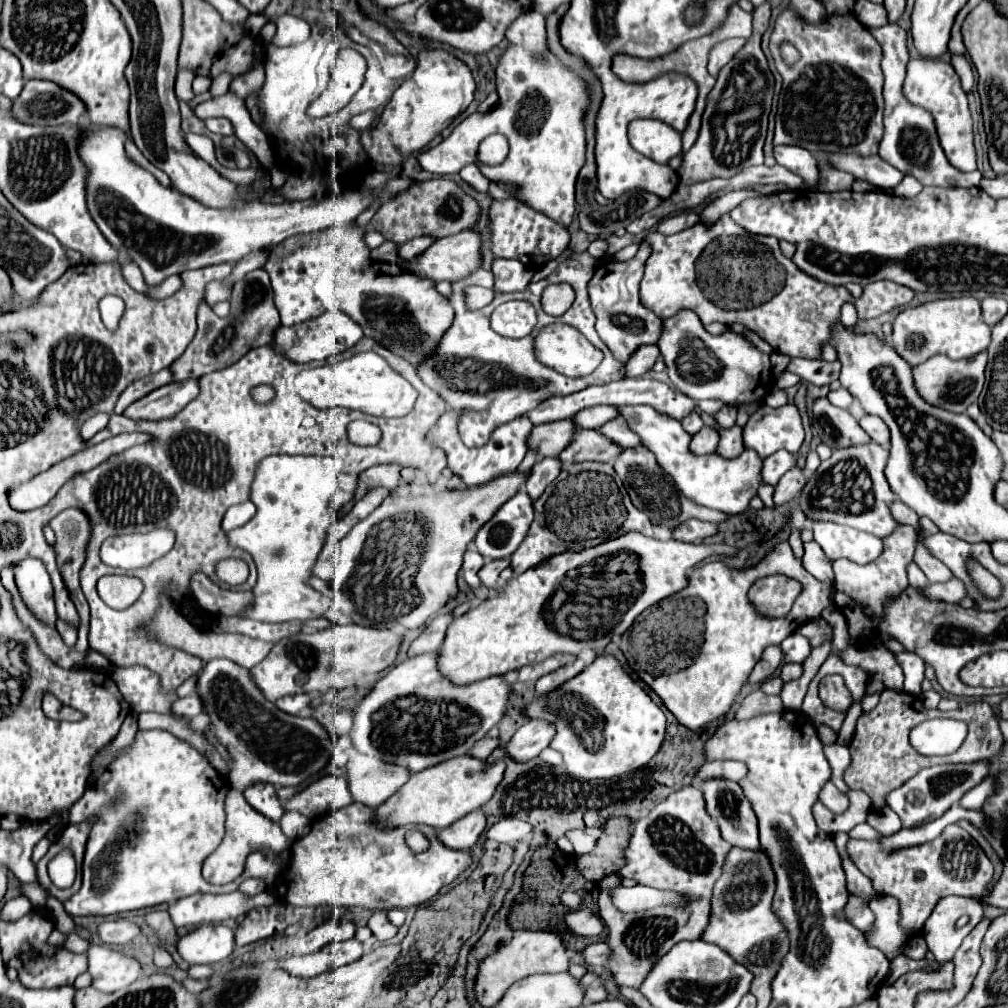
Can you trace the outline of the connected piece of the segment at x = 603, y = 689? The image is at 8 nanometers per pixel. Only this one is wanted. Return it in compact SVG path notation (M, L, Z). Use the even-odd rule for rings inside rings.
M613 655L595 657L591 665L587 665L579 675L575 675L555 691L533 697L521 707L521 715L527 719L541 717L555 725L555 739L549 743L549 747L563 753L567 771L577 779L611 779L647 765L663 743L667 723L661 707L639 683L635 683L627 675L627 671Z

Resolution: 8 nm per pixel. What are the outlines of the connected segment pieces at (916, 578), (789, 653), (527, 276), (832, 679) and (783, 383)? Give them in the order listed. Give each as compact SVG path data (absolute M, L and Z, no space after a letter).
M915 561L909 563L907 577L909 577L909 585L911 587L915 587L915 589L923 589L925 587L925 575L923 575L923 571L919 569L919 565Z
M795 633L781 643L781 651L783 651L783 663L803 663L811 653L811 645L803 635Z
M493 259L491 273L495 277L495 289L497 291L525 291L525 287L531 283L533 273L523 267L517 259Z
M827 675L821 679L821 699L827 707L841 713L851 707L851 693L847 691L839 675Z
M785 371L785 373L781 373L781 375L777 375L777 377L775 377L775 385L777 385L779 389L789 389L789 387L797 385L799 381L801 381L801 379L799 379L799 375L789 373L789 371Z

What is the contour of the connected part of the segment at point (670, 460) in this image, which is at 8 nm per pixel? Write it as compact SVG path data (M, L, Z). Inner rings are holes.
M617 407L619 415L627 421L631 431L635 431L649 451L657 455L657 463L677 481L679 489L693 499L697 505L717 509L723 513L743 513L749 507L751 497L757 495L761 487L761 459L755 451L743 451L735 459L723 459L717 453L693 455L689 451L691 435L683 431L677 419L659 415L653 407Z

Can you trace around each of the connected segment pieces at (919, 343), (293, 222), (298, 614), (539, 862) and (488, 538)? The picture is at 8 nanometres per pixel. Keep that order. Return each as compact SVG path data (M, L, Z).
M973 297L939 299L923 303L919 307L907 307L901 311L893 323L893 343L895 351L911 365L925 363L933 355L949 355L951 359L969 359L979 351L985 351L991 341L991 327L985 325L981 317L981 305Z
M83 125L81 127L83 131L83 143L79 143L79 157L83 159L83 165L87 167L87 209L93 217L93 221L97 223L99 231L107 237L107 241L119 249L119 253L131 261L135 261L139 265L139 269L143 271L143 277L145 277L145 283L147 285L159 285L163 279L171 277L171 275L177 275L177 273L183 273L187 269L199 269L199 267L207 267L207 265L217 265L217 263L237 263L237 259L243 259L243 255L249 255L251 251L259 251L259 247L273 247L277 243L281 243L283 239L287 237L293 237L293 235L299 235L299 233L313 233L313 231L321 231L321 229L327 229L331 225L347 225L349 221L355 221L371 203L373 203L373 195L371 191L367 189L359 189L359 191L353 191L353 193L345 193L343 197L339 199L307 199L307 201L285 201L285 203L263 203L263 201L247 201L243 203L243 207L235 207L235 211L215 211L215 209L209 209L209 207L203 207L203 203L191 199L189 195L183 195L171 187L163 187L149 171L143 171L143 167L139 167L137 163L131 163L131 159L127 157L125 153L125 139L127 135L121 131L121 129L91 129L89 125Z
M271 455L265 457L255 473L255 481L251 485L251 501L257 507L257 515L239 529L227 533L229 541L235 547L245 549L255 565L257 565L257 585L253 587L255 601L253 607L245 613L245 617L267 623L285 623L285 621L307 621L323 617L327 607L331 605L331 597L317 593L307 585L311 577L311 567L325 545L327 531L333 523L333 513L329 509L329 499L337 491L337 475L341 471L341 461L335 457L319 457L319 455Z
M545 845L545 847L539 847L535 853L533 853L533 859L531 859L531 865L525 869L525 875L523 875L523 891L529 891L529 893L521 893L519 895L519 901L511 907L511 913L509 913L509 927L511 929L533 929L533 931L555 931L559 933L561 937L565 937L565 947L571 949L571 951L581 951L583 947L587 947L589 943L593 941L601 941L605 939L603 935L599 937L591 937L591 939L583 939L583 937L575 937L567 927L565 923L561 921L561 913L565 911L565 905L561 905L561 893L563 891L577 891L581 897L583 897L583 907L589 907L595 911L597 907L597 885L593 883L587 883L579 873L577 869L569 869L569 865L565 865L565 873L561 869L561 865L557 863L555 865L555 857L561 855L561 851L557 849L557 845Z
M519 489L519 493L505 501L489 523L479 529L475 537L477 551L489 559L509 559L525 539L531 521L533 501L527 491Z

